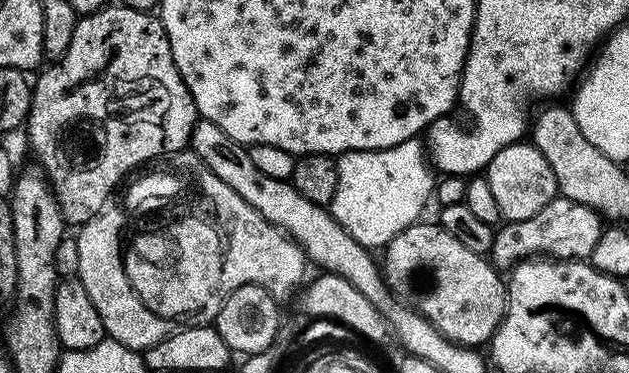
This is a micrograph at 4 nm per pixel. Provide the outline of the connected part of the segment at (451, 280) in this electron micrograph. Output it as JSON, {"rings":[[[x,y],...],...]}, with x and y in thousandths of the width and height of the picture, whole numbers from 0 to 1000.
{"rings":[[[677,595],[658,598],[649,614],[638,619],[622,651],[614,654],[612,756],[628,794],[638,796],[647,815],[663,826],[684,866],[722,920],[752,933],[777,922],[800,850],[804,847],[808,769],[800,740],[793,735],[777,692],[750,678],[750,668],[744,668],[733,646],[725,646],[725,635],[719,635],[719,625],[696,606],[695,595]]]}

